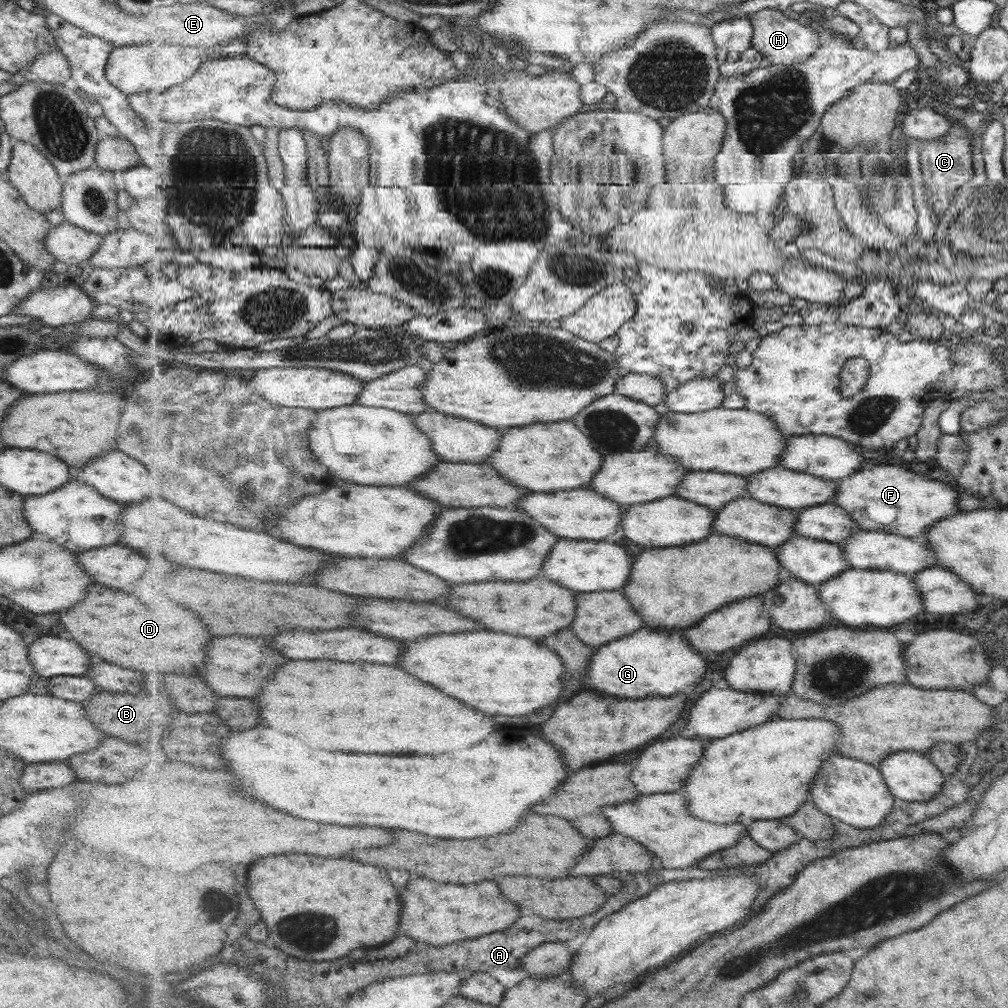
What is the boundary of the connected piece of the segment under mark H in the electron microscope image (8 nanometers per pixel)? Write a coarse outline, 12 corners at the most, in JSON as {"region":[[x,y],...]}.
{"region":[[784,11],[749,18],[769,65],[807,62],[824,42]]}

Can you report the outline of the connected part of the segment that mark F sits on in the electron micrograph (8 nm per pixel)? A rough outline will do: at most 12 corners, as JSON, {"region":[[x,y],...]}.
{"region":[[891,464],[838,483],[859,529],[923,539],[957,490]]}

